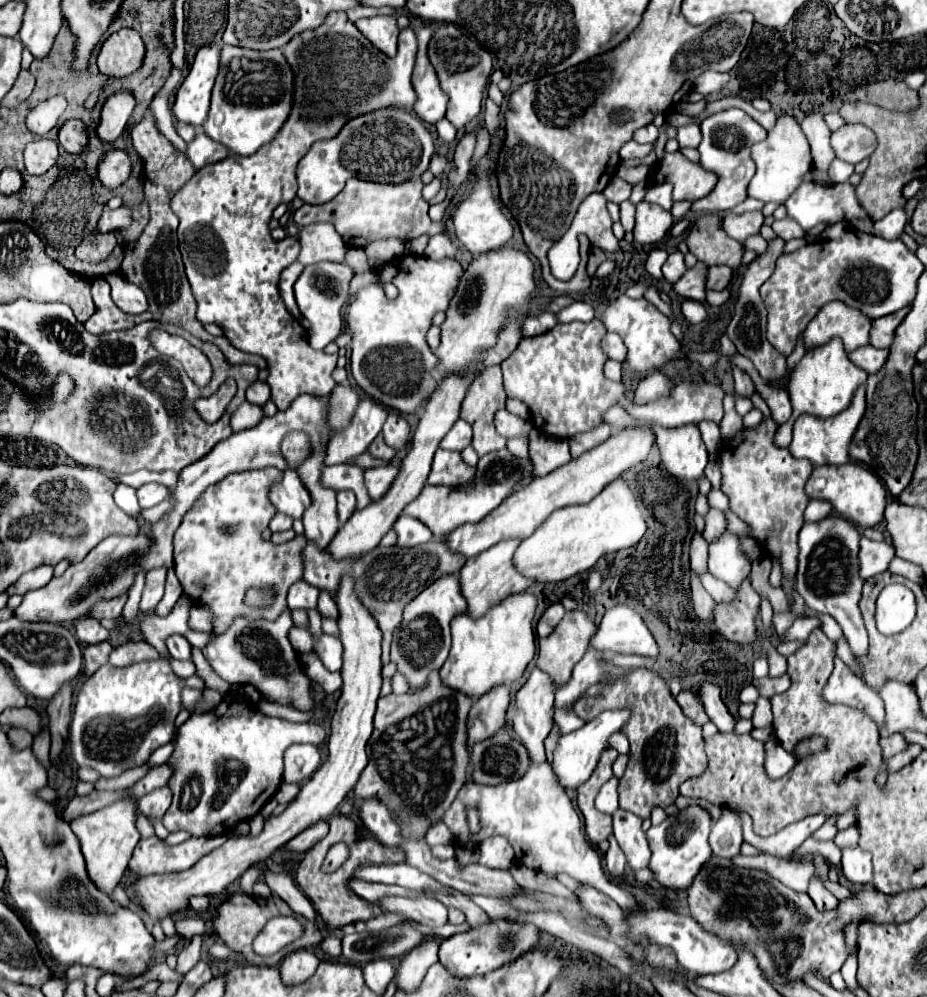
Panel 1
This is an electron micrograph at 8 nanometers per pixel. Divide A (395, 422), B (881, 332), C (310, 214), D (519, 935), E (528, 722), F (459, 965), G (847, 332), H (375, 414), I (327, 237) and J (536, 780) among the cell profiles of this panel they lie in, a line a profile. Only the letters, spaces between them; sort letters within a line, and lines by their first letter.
A
B
C
D F
E
G
H
I
J

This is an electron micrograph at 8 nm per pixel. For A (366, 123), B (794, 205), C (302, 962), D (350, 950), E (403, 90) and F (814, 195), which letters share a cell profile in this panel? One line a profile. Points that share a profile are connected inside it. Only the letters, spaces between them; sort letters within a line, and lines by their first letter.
A
B F
C
D
E

